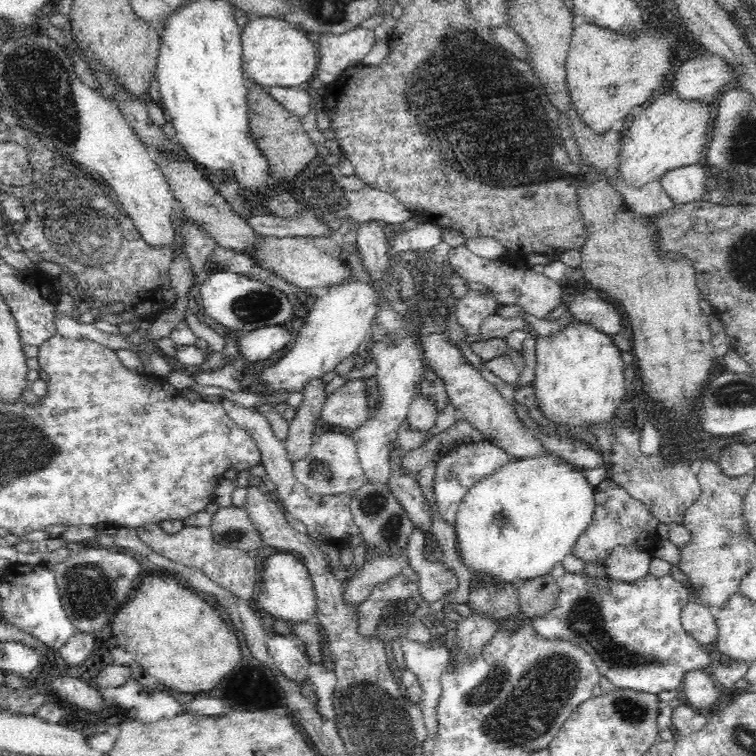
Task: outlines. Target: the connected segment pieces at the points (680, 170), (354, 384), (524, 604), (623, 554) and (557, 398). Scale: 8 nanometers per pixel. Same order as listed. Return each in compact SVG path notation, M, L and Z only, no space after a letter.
M686 164L661 174L662 185L679 204L703 201L712 185L702 164Z
M356 379L326 395L319 418L324 422L356 430L367 421L368 404L361 382Z
M544 573L521 580L516 587L520 610L528 619L534 614L550 609L556 593L559 591L555 578L551 573Z
M618 545L610 549L602 564L613 579L635 581L649 572L651 558L651 553L637 545Z
M574 316L564 326L550 332L538 335L535 343L536 366L534 387L540 398L544 415L553 422L573 426L583 426L584 421L610 419L625 397L624 370L627 364L622 359L622 350L614 342L611 334L604 332L594 321L583 321Z

